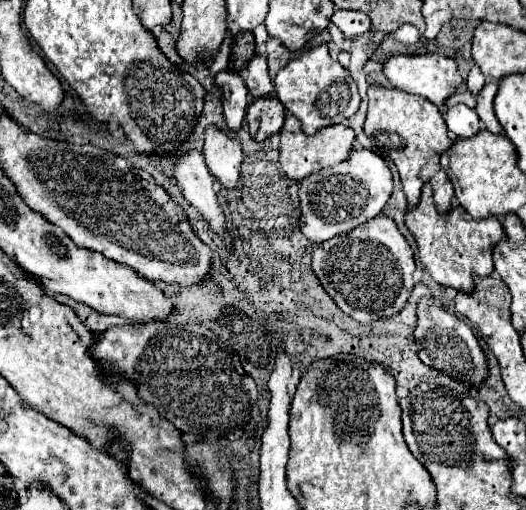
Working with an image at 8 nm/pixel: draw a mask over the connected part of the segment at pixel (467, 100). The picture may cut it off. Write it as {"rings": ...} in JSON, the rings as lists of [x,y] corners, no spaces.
{"rings":[[[468,91],[457,92],[455,95],[451,95],[445,103],[445,107],[453,107],[456,102],[461,102],[463,104],[476,104],[475,97]]]}

